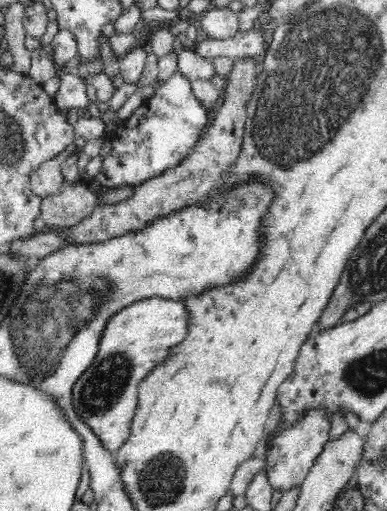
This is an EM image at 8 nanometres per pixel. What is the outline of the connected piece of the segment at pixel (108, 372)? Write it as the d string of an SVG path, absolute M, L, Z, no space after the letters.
M151 297L123 307L106 320L94 359L71 387L74 412L82 424L98 438L105 450L114 453L129 436L130 422L137 404L139 381L157 361L164 358L169 347L187 336L186 318L187 311L180 300Z

